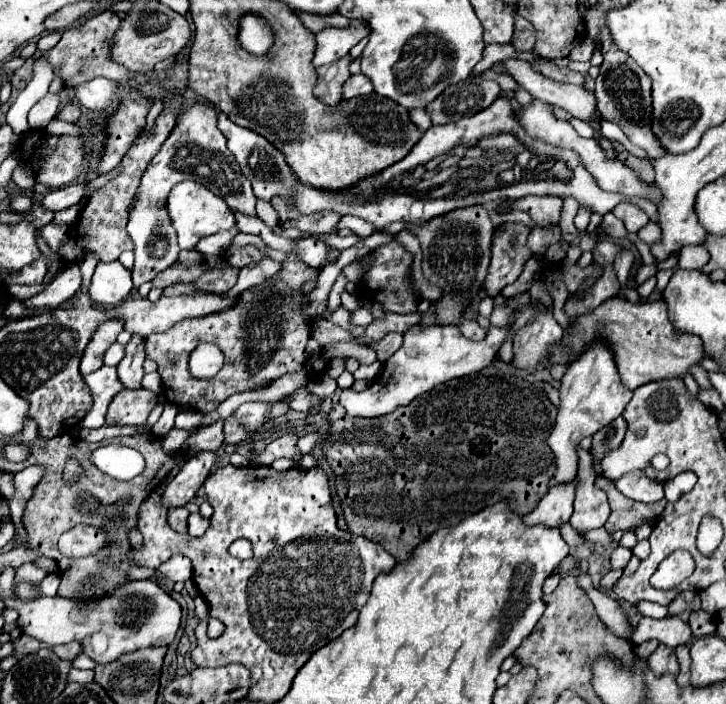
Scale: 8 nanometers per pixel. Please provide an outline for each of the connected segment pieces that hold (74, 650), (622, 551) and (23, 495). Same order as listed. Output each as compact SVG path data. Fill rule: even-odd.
M71 643L71 645L59 645L59 647L51 647L51 651L53 651L59 659L71 661L71 659L75 659L75 657L79 655L79 645L75 645L75 643Z
M615 547L613 549L613 553L611 553L611 567L613 569L623 569L625 565L627 565L627 561L631 559L631 549L627 549L627 547Z
M27 467L27 469L23 469L23 471L19 471L15 477L13 477L13 481L15 481L15 493L17 493L17 499L21 501L21 503L25 503L25 501L29 501L31 499L31 495L33 495L33 489L35 489L35 485L41 481L41 477L43 477L43 467Z

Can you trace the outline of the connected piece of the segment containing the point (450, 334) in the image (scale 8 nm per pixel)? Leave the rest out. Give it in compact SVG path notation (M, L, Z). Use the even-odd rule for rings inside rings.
M525 305L525 307L517 313L511 331L491 327L491 329L487 331L487 337L485 337L483 341L471 341L471 339L463 337L463 333L461 333L459 327L455 327L455 325L443 325L443 327L441 327L441 325L429 325L429 327L417 325L417 327L409 329L407 333L403 333L403 345L401 345L401 349L395 351L393 357L389 357L389 361L385 361L383 373L377 377L377 381L373 381L365 391L345 389L345 391L341 393L341 397L339 397L339 403L347 409L347 415L351 415L351 417L381 417L381 415L393 413L397 407L409 405L415 397L419 397L419 395L431 391L431 389L437 387L437 385L443 385L443 383L447 383L447 381L451 381L451 379L467 377L467 375L471 375L471 373L477 373L477 371L489 367L491 361L493 361L493 357L495 357L495 353L499 351L501 343L503 343L507 337L513 337L515 331L517 331L519 327L523 327L523 325L529 321L529 317L535 317L535 313L539 313L539 307L535 307L535 305Z

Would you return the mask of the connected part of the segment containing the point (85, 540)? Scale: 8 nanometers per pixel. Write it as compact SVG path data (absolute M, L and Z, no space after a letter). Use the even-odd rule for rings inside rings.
M73 527L59 539L59 551L67 557L95 555L105 547L107 535L97 527Z

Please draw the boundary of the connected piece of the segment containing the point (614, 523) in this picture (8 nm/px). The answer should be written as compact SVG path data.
M605 477L597 479L597 487L601 487L607 493L607 499L611 505L611 517L605 523L605 529L609 533L615 533L617 529L633 531L637 525L641 525L645 521L653 521L655 517L659 517L659 513L663 511L665 503L667 503L667 499L661 499L657 503L639 503L639 501L627 499Z

